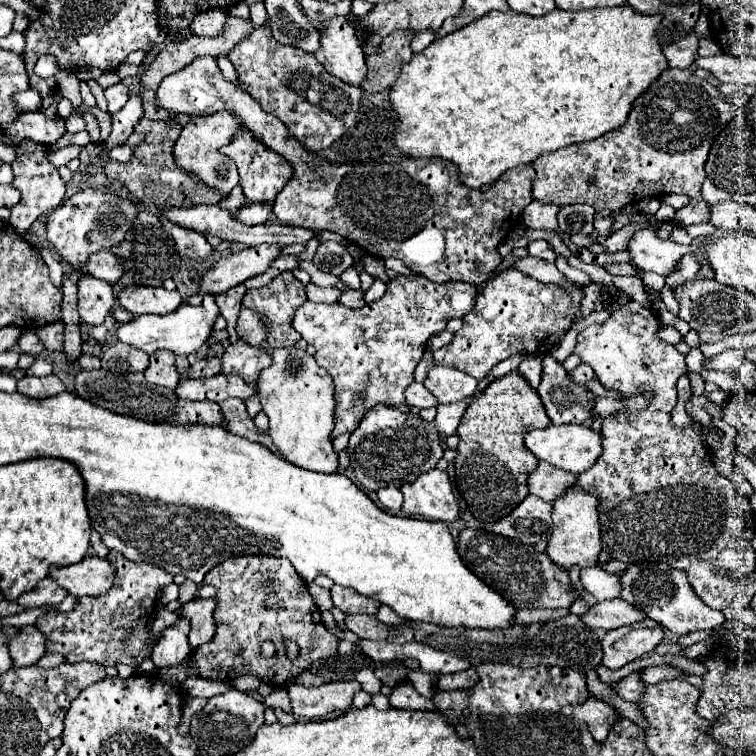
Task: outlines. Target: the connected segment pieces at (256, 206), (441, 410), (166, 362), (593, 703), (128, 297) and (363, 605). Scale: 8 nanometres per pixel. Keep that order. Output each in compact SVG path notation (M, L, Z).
M246 203L242 209L236 211L234 219L238 219L244 225L262 225L266 223L270 211L272 209L268 203Z
M466 397L462 401L456 401L456 403L448 403L448 405L438 405L438 415L434 419L434 425L440 433L444 433L446 437L448 435L454 435L456 433L456 427L460 425L460 419L464 415L464 411L468 409L472 397Z
M160 349L160 351L152 353L150 355L150 365L144 371L144 377L146 377L148 383L174 389L180 383L180 375L178 375L176 363L174 363L174 353L170 353L166 349Z
M588 697L582 705L576 705L574 715L588 725L588 731L600 743L608 737L612 723L616 719L620 719L620 715L610 705L606 705L604 701L598 701L594 697Z
M132 287L118 295L120 305L134 315L166 315L182 305L178 291L166 291L164 287Z
M334 585L330 589L330 595L332 595L332 603L340 611L344 611L346 615L356 615L356 613L376 615L378 613L378 607L380 607L380 601L370 599L370 597L364 597L364 595L356 593L354 589L342 587L342 585Z

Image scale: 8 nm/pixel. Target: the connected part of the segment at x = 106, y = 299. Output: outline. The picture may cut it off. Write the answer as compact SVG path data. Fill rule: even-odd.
M82 277L78 285L78 313L84 323L100 325L112 311L112 285L94 277Z

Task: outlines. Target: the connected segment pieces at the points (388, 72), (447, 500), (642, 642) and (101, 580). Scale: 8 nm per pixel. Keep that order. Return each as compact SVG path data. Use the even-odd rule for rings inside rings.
M400 29L390 33L382 43L378 45L378 51L374 55L366 57L368 73L366 79L360 83L360 89L366 93L380 93L396 81L396 73L400 73L400 65L412 57L410 43L414 39L416 31Z
M426 471L416 481L402 485L400 491L404 495L402 511L408 517L432 521L458 519L458 501L452 493L452 485L446 471Z
M650 619L642 621L640 625L608 631L602 641L602 649L604 649L602 665L608 669L620 669L630 661L654 651L662 637L664 637L664 629Z
M84 557L84 561L70 565L68 569L52 569L52 579L64 587L70 595L98 597L110 591L116 577L116 567L108 559Z

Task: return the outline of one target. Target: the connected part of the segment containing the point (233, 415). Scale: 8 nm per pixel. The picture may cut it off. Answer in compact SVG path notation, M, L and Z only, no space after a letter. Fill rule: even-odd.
M226 399L226 401L222 401L218 407L220 407L220 413L222 413L224 421L226 421L226 423L224 423L226 429L230 429L232 433L236 433L236 435L240 435L240 437L246 437L246 439L250 439L250 441L260 443L260 445L268 447L272 453L276 453L278 457L282 457L280 451L278 451L278 447L270 441L270 435L268 435L268 433L262 433L262 431L254 425L254 421L248 417L246 407L244 407L242 401Z

